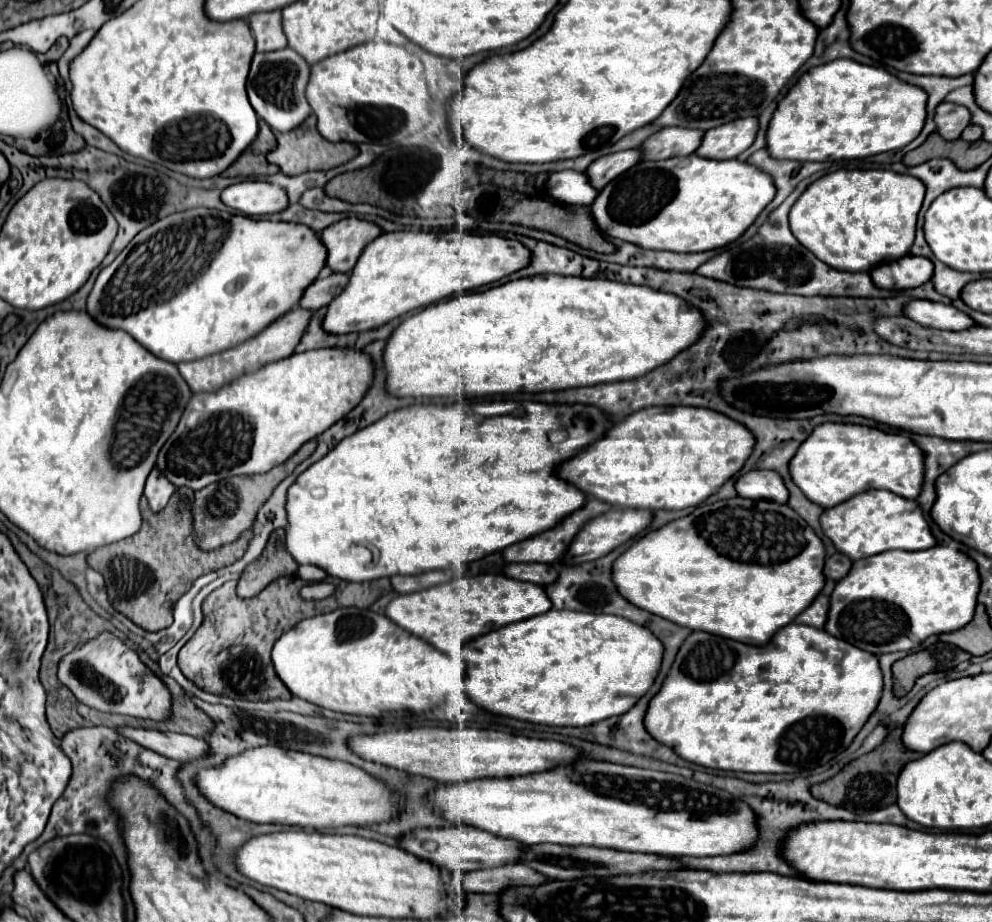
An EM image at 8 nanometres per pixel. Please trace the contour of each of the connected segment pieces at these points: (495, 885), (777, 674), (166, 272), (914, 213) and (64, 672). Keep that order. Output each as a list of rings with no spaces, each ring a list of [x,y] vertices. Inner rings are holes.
[[[508,863],[480,871],[464,871],[460,879],[464,891],[474,893],[496,893],[508,885],[540,885],[540,881],[548,881],[548,877],[542,873],[536,873],[534,869],[528,869],[520,863]]]
[[[790,623],[776,633],[776,641],[770,641],[768,645],[760,645],[760,647],[724,639],[724,637],[718,637],[706,631],[694,631],[686,637],[682,647],[678,649],[676,659],[660,691],[650,699],[646,715],[644,715],[644,725],[648,733],[656,737],[656,741],[660,741],[662,745],[668,745],[682,759],[702,765],[702,767],[722,769],[722,771],[742,771],[742,773],[806,773],[818,765],[828,763],[852,743],[852,739],[862,729],[870,713],[876,709],[880,693],[882,693],[882,673],[880,673],[878,657],[872,653],[864,653],[862,649],[856,649],[854,645],[848,645],[846,641],[840,641],[828,635],[824,629]]]
[[[198,207],[172,213],[142,229],[130,245],[98,273],[88,295],[86,311],[102,327],[126,331],[164,361],[194,361],[248,341],[248,337],[264,329],[268,321],[276,321],[280,313],[296,305],[300,293],[318,277],[322,267],[324,247],[320,245],[320,237],[306,225],[274,223]]]
[[[834,171],[808,185],[792,205],[790,231],[808,251],[834,269],[872,271],[876,265],[904,257],[910,251],[922,197],[924,183],[912,175],[900,175],[894,171]]]
[[[102,633],[98,639],[88,641],[82,649],[68,653],[68,657],[60,661],[58,677],[84,705],[100,711],[144,719],[160,719],[168,713],[170,697],[164,681],[144,667],[136,651],[126,647],[112,633]]]

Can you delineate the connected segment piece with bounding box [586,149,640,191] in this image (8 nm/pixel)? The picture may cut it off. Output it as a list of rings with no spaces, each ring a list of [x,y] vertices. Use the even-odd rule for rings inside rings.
[[[628,149],[628,151],[620,151],[620,153],[612,153],[612,155],[604,155],[600,159],[596,159],[588,169],[586,175],[590,179],[590,185],[596,191],[602,191],[606,187],[606,183],[610,183],[612,179],[616,179],[620,173],[628,171],[632,165],[636,165],[640,161],[640,151],[638,149]]]

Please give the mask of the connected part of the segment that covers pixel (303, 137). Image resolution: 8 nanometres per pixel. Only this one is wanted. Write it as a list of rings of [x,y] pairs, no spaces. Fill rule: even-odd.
[[[310,115],[304,119],[302,125],[298,125],[296,129],[288,131],[288,133],[276,133],[276,141],[278,147],[274,151],[270,151],[266,155],[268,163],[274,163],[280,167],[280,171],[284,175],[300,175],[306,171],[328,171],[336,165],[348,163],[352,157],[358,155],[358,147],[352,143],[330,143],[324,141],[324,137],[320,137],[318,129],[316,129],[316,117]]]

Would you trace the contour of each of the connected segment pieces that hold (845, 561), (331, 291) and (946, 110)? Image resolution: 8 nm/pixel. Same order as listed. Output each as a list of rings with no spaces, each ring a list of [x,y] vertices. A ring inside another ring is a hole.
[[[836,553],[836,555],[832,555],[832,557],[826,559],[824,577],[834,579],[834,581],[840,581],[840,579],[850,571],[850,565],[852,565],[852,561],[850,561],[846,555]]]
[[[330,273],[330,275],[318,277],[302,293],[298,305],[308,311],[316,311],[320,307],[326,307],[328,301],[332,297],[336,297],[336,293],[340,293],[340,289],[344,289],[344,281],[348,281],[348,275],[342,275],[342,273]]]
[[[940,103],[936,107],[936,115],[934,115],[934,121],[936,121],[936,129],[938,133],[946,139],[946,141],[952,141],[952,139],[958,139],[962,135],[962,131],[966,129],[966,125],[970,125],[970,111],[960,107],[960,105],[954,105],[954,103]]]

